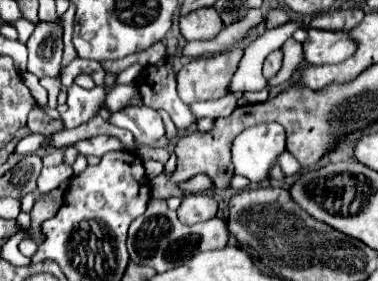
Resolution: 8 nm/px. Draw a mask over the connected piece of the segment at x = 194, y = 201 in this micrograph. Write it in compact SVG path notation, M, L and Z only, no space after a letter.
M186 195L178 209L178 219L184 225L196 225L200 221L208 221L216 215L218 205L214 197L208 195Z

